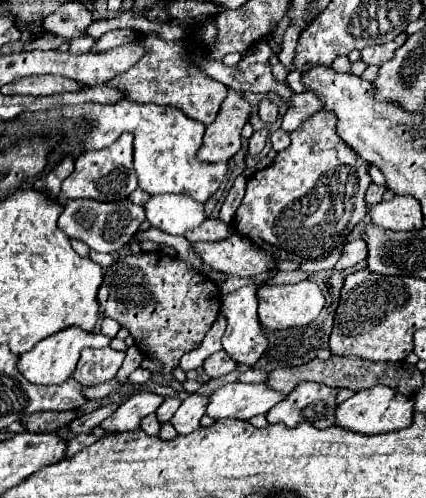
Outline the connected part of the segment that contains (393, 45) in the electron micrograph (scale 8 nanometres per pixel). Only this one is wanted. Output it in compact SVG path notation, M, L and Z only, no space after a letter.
M400 34L400 36L396 36L392 42L388 42L388 44L384 44L384 46L368 46L368 48L362 50L362 60L364 60L368 66L372 66L372 64L380 66L380 64L392 60L394 52L396 52L404 42L406 42L406 34Z

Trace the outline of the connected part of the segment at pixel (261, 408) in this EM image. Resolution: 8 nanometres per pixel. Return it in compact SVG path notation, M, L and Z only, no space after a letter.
M234 382L234 384L222 386L210 396L206 414L216 420L220 418L248 420L252 416L266 414L270 408L274 408L284 398L286 396L282 392L268 388L268 384Z

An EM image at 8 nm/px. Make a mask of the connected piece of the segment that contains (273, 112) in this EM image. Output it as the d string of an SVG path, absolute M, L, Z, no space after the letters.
M264 98L264 100L260 102L258 114L260 114L260 118L262 118L266 124L272 124L272 122L276 120L276 116L278 116L278 106L276 106L270 98Z

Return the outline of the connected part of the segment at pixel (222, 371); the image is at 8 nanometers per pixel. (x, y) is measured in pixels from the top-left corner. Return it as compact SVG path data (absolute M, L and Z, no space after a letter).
M220 350L220 352L214 352L212 356L208 356L206 360L204 360L204 372L210 376L210 378L222 378L222 376L226 376L226 374L230 374L232 370L236 370L236 362L224 352L224 350Z

